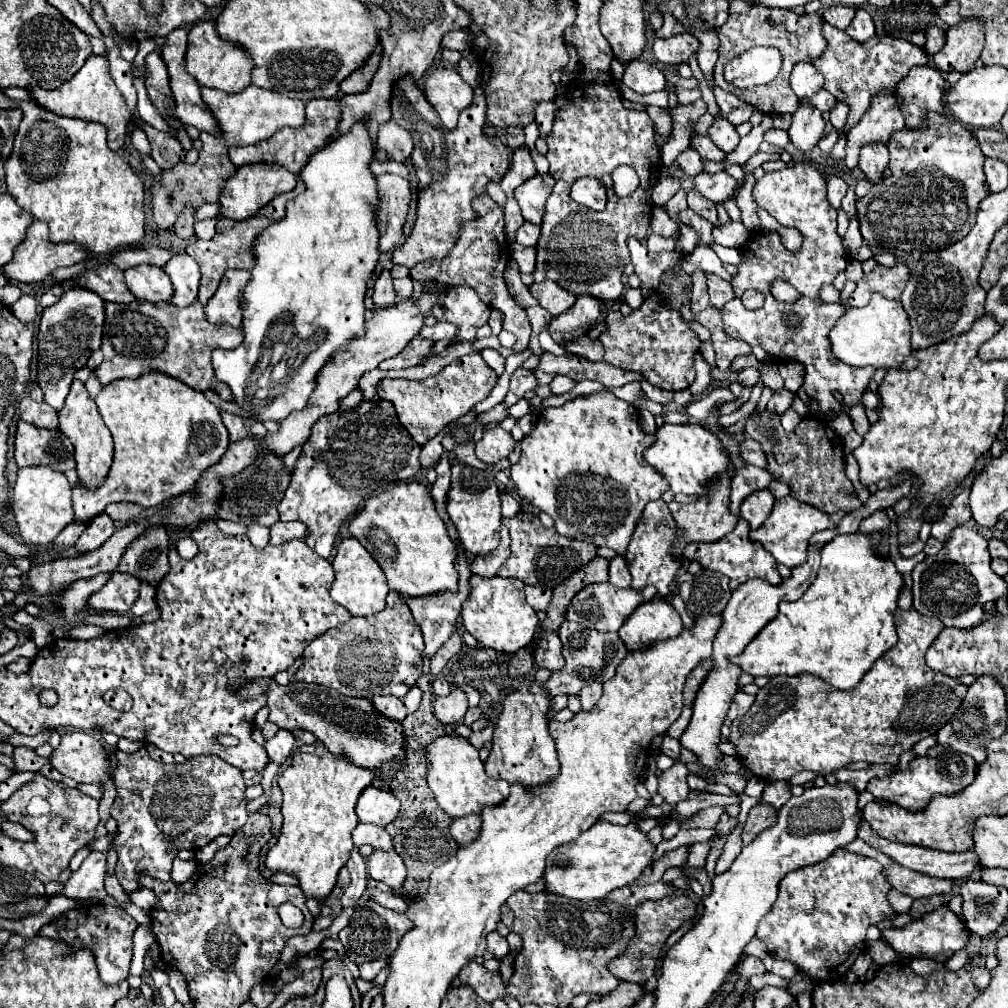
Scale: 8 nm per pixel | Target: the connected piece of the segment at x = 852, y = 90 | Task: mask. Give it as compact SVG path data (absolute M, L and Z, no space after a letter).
M822 23L822 33L826 39L826 49L820 57L812 59L812 65L824 75L824 89L828 89L838 101L850 105L848 113L848 123L846 131L850 131L852 125L858 123L858 119L864 115L864 111L870 107L870 99L878 95L884 89L892 89L908 69L914 65L926 65L928 57L922 47L908 43L904 39L894 39L894 37L872 37L864 43L854 41L848 37L844 31Z

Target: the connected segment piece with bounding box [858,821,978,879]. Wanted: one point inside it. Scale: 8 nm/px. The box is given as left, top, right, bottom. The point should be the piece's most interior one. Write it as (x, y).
(934, 863)

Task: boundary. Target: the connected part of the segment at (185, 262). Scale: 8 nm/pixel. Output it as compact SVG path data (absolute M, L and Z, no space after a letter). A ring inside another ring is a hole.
M174 255L164 265L166 275L172 279L174 285L174 297L172 303L176 307L188 307L198 297L198 285L200 285L200 267L190 255Z

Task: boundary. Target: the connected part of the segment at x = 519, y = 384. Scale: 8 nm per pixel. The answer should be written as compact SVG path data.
M518 367L518 369L514 371L514 375L510 377L510 391L508 391L508 395L504 397L504 403L506 403L508 407L514 405L518 399L522 399L522 397L526 395L526 391L532 391L534 387L538 387L534 373L528 371L528 369L524 369L524 367Z

